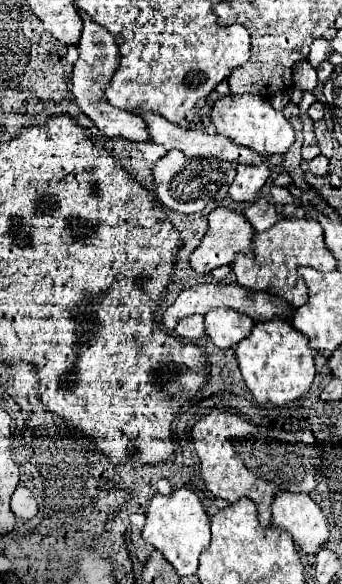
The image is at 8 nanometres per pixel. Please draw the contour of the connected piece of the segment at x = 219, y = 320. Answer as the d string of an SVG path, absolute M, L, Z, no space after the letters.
M216 308L206 314L206 334L218 348L234 348L250 336L252 326L250 316L234 312L232 308Z

